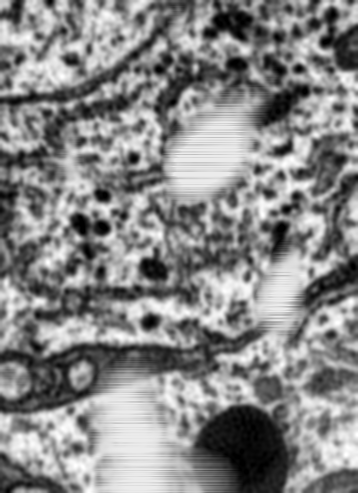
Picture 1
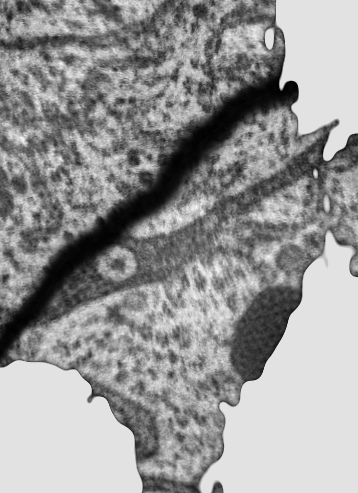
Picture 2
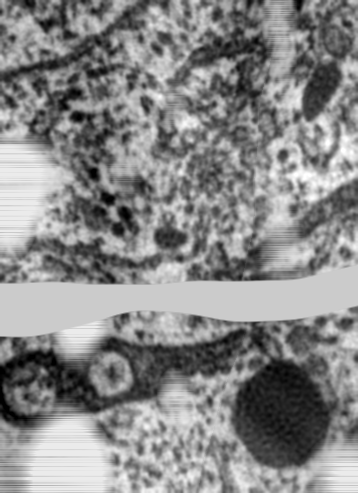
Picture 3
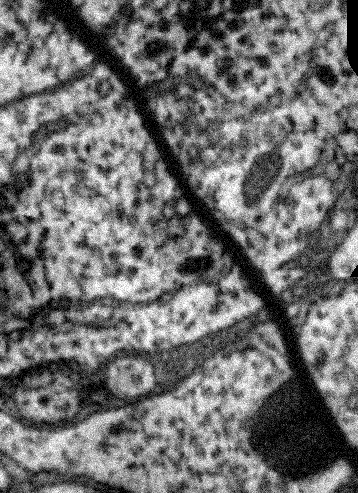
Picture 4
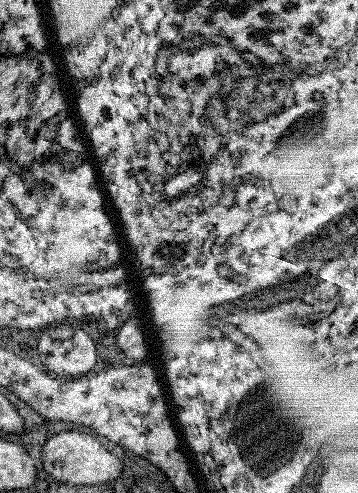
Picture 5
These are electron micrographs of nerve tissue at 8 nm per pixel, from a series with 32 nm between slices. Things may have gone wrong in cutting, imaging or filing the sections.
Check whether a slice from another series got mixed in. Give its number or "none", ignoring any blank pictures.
none

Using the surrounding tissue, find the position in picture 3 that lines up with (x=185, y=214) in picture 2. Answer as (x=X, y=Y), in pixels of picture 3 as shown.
(x=192, y=334)

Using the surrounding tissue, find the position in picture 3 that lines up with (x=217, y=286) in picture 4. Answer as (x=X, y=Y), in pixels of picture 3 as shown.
(x=190, y=265)

